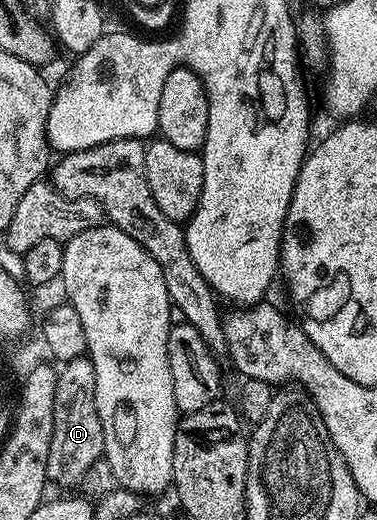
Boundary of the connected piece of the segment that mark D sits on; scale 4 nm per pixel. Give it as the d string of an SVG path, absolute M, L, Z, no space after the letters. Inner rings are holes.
M85 356L70 360L59 367L54 396L54 432L50 440L50 456L46 464L49 483L56 486L72 486L84 478L84 473L104 452L102 420L98 420L98 404L94 404L94 364Z

